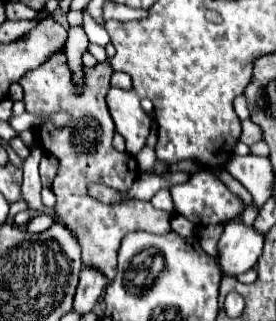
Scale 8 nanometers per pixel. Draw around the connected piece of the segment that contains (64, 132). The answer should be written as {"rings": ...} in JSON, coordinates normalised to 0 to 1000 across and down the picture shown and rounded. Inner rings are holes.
{"rings":[[[210,165],[188,184],[174,184],[159,202],[145,202],[138,215],[101,221],[72,246],[72,265],[87,277],[94,346],[152,358],[152,364],[203,346],[246,346],[268,364],[261,389],[232,402],[210,402],[188,383],[159,383],[130,408],[130,427],[145,452],[159,458],[159,470],[203,483],[217,502],[217,533],[188,576],[188,595],[210,620],[203,632],[210,688],[232,695],[283,738],[304,826],[333,826],[362,838],[391,863],[391,875],[406,875],[420,857],[420,801],[428,801],[428,769],[449,732],[478,720],[507,720],[507,713],[594,732],[616,720],[616,676],[623,676],[623,664],[558,651],[543,632],[522,632],[522,626],[377,639],[319,614],[312,601],[319,570],[377,570],[391,583],[449,595],[486,570],[500,545],[493,495],[464,477],[413,470],[406,455],[417,389],[377,315],[399,277],[406,221],[413,215],[399,209],[399,190],[377,190],[333,215],[312,215],[304,290],[275,296],[254,215],[239,209],[239,171]],[[283,377],[290,377],[290,408],[283,408]]]}

